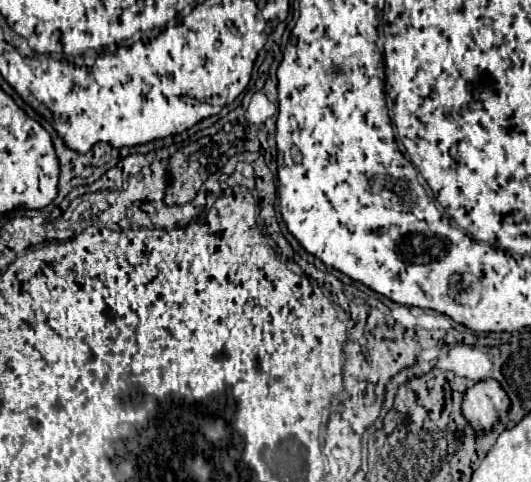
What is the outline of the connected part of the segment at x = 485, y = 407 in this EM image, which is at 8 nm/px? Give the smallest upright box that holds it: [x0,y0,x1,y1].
[462,380,508,432]

